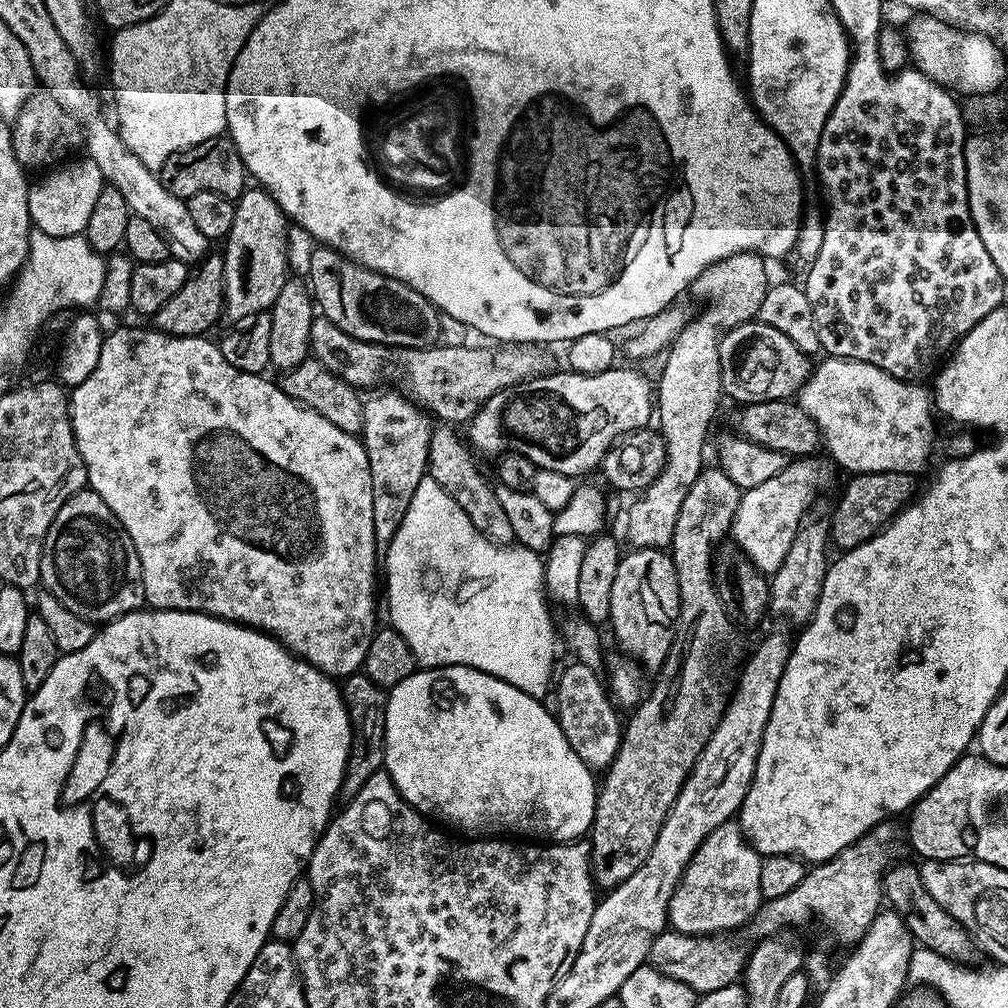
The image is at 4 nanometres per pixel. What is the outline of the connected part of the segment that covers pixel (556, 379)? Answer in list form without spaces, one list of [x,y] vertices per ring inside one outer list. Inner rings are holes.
[[[613,366],[605,372],[595,372],[593,376],[585,372],[571,370],[553,370],[546,376],[539,376],[513,388],[502,390],[491,396],[472,416],[467,425],[466,440],[477,453],[485,452],[491,458],[499,458],[506,452],[517,452],[530,462],[537,470],[558,470],[573,478],[584,478],[587,472],[601,467],[604,455],[612,449],[613,444],[638,428],[647,428],[654,420],[654,384],[640,372],[632,368]]]

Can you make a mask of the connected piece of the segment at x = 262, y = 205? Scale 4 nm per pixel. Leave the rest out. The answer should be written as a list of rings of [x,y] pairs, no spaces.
[[[259,186],[245,187],[235,201],[234,222],[230,234],[222,241],[224,258],[224,310],[223,319],[235,322],[250,314],[258,314],[271,309],[272,303],[282,294],[282,286],[290,279],[288,272],[288,228],[290,221],[284,211],[274,202],[274,198]]]

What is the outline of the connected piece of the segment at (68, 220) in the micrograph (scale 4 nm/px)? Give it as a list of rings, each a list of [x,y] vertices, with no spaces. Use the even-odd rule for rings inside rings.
[[[87,158],[69,159],[51,169],[40,181],[33,183],[28,190],[28,217],[32,220],[35,231],[51,236],[79,236],[84,231],[86,222],[90,222],[90,213],[94,210],[94,201],[102,194],[105,182],[102,170]]]

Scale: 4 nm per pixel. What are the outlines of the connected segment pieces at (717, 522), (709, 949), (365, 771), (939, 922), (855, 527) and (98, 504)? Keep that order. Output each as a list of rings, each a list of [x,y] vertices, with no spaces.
[[[719,466],[705,467],[698,474],[690,494],[682,498],[682,510],[678,510],[678,526],[674,526],[674,538],[670,555],[678,574],[680,591],[680,617],[676,623],[676,637],[670,646],[670,654],[655,677],[656,685],[634,708],[633,714],[622,728],[620,748],[602,776],[596,794],[596,809],[590,829],[590,855],[592,878],[600,890],[617,888],[626,878],[646,862],[654,842],[658,842],[658,830],[666,822],[668,811],[674,806],[694,762],[702,754],[710,734],[718,726],[730,699],[730,680],[724,677],[724,663],[732,656],[732,639],[735,638],[734,621],[720,601],[713,576],[714,549],[731,533],[734,514],[740,505],[742,489]]]
[[[665,930],[658,933],[648,951],[647,963],[656,968],[666,978],[677,979],[685,983],[697,994],[722,990],[722,986],[730,986],[741,979],[746,967],[746,948],[732,941],[733,937],[728,934],[715,936],[687,936],[675,930]]]
[[[358,671],[353,676],[343,677],[342,691],[344,705],[350,718],[352,727],[352,745],[346,762],[346,770],[342,778],[339,799],[347,802],[352,800],[362,786],[366,786],[370,774],[381,771],[384,766],[384,727],[386,726],[386,706],[388,698],[385,689],[377,686],[363,671]]]
[[[897,862],[884,873],[883,899],[891,911],[903,916],[904,925],[908,927],[913,941],[921,948],[934,950],[936,954],[942,954],[947,960],[957,962],[967,961],[968,955],[974,952],[974,941],[968,931],[960,925],[958,918],[946,914],[934,898],[930,898],[930,890],[922,882],[922,874],[914,863]]]
[[[857,472],[840,492],[840,501],[830,512],[830,540],[840,550],[857,548],[875,536],[892,517],[908,507],[917,495],[918,487],[911,472]]]
[[[75,492],[58,514],[54,514],[54,522],[50,522],[44,536],[40,584],[43,591],[54,594],[66,610],[93,622],[117,620],[145,607],[138,550],[98,493]]]

